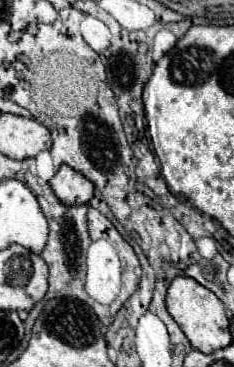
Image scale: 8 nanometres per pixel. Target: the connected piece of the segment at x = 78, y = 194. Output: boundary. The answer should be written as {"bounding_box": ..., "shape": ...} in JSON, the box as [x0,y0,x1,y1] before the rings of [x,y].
{"bounding_box":[49,164,93,204],"shape":[[[63,164],[59,172],[49,180],[55,196],[63,204],[87,204],[93,198],[93,184],[81,172]]]}

